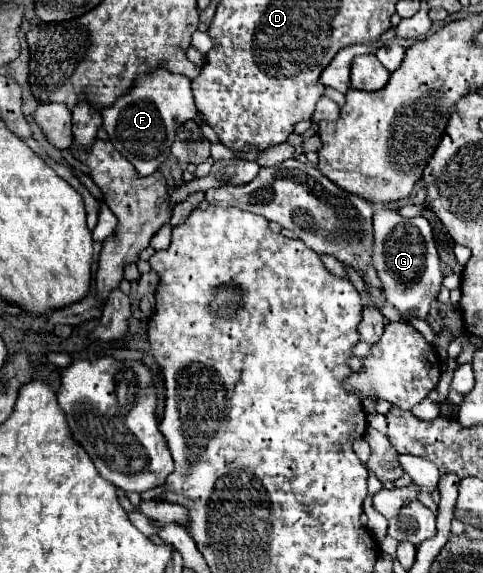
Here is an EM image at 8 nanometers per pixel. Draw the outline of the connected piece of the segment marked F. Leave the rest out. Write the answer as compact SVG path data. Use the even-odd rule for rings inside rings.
M162 67L140 73L124 95L102 109L104 129L108 131L110 141L116 149L120 149L122 155L126 155L126 159L130 159L140 175L150 175L164 163L164 159L170 155L174 131L180 123L194 119L196 115L198 109L194 105L190 79Z

